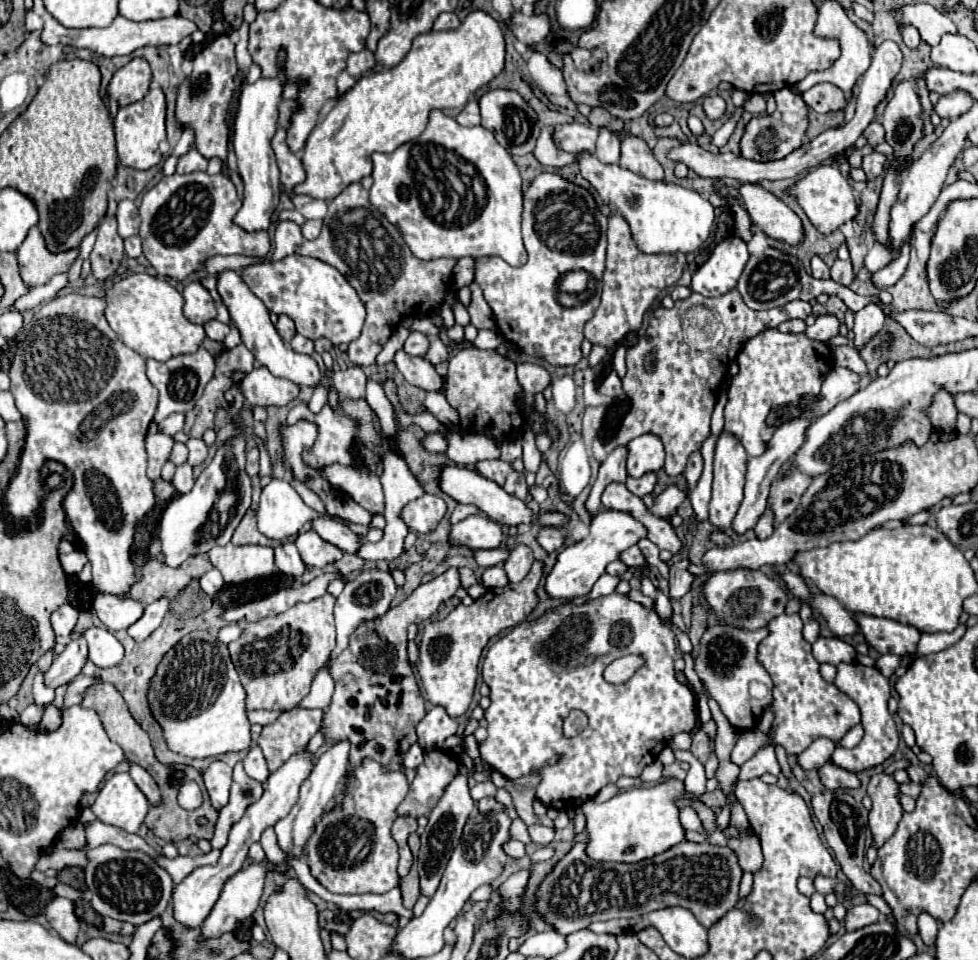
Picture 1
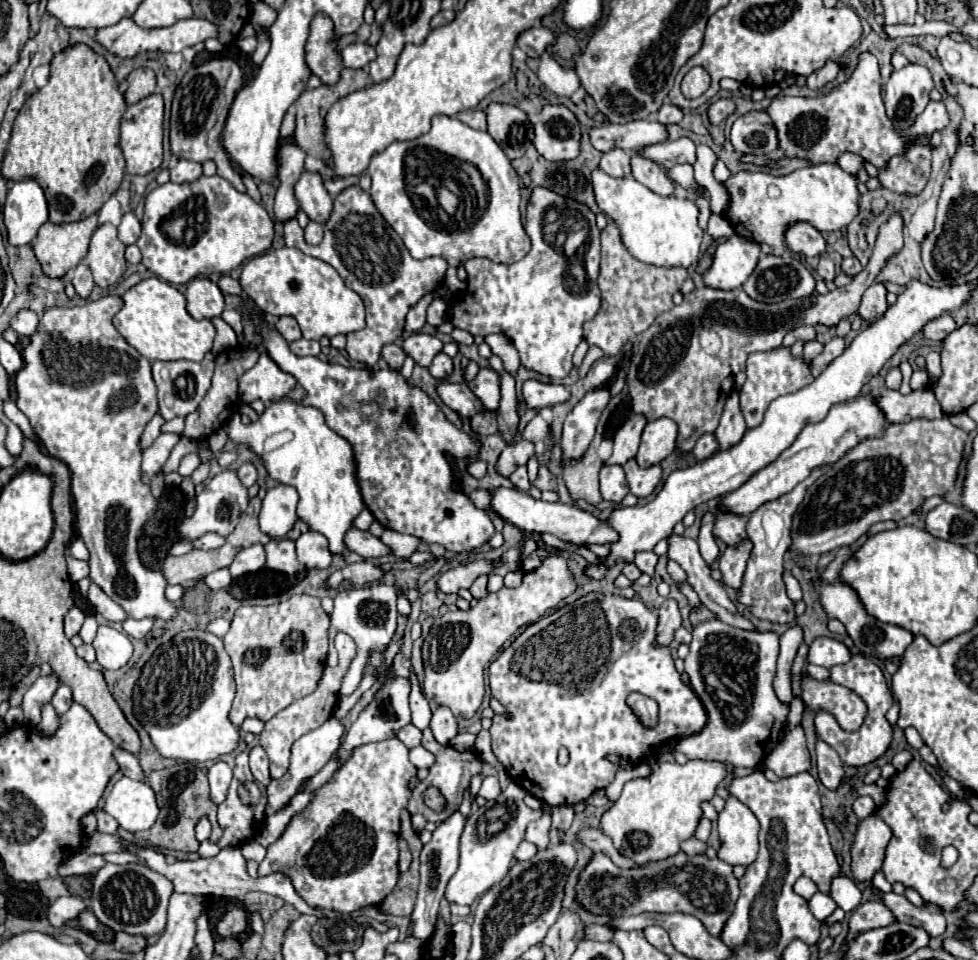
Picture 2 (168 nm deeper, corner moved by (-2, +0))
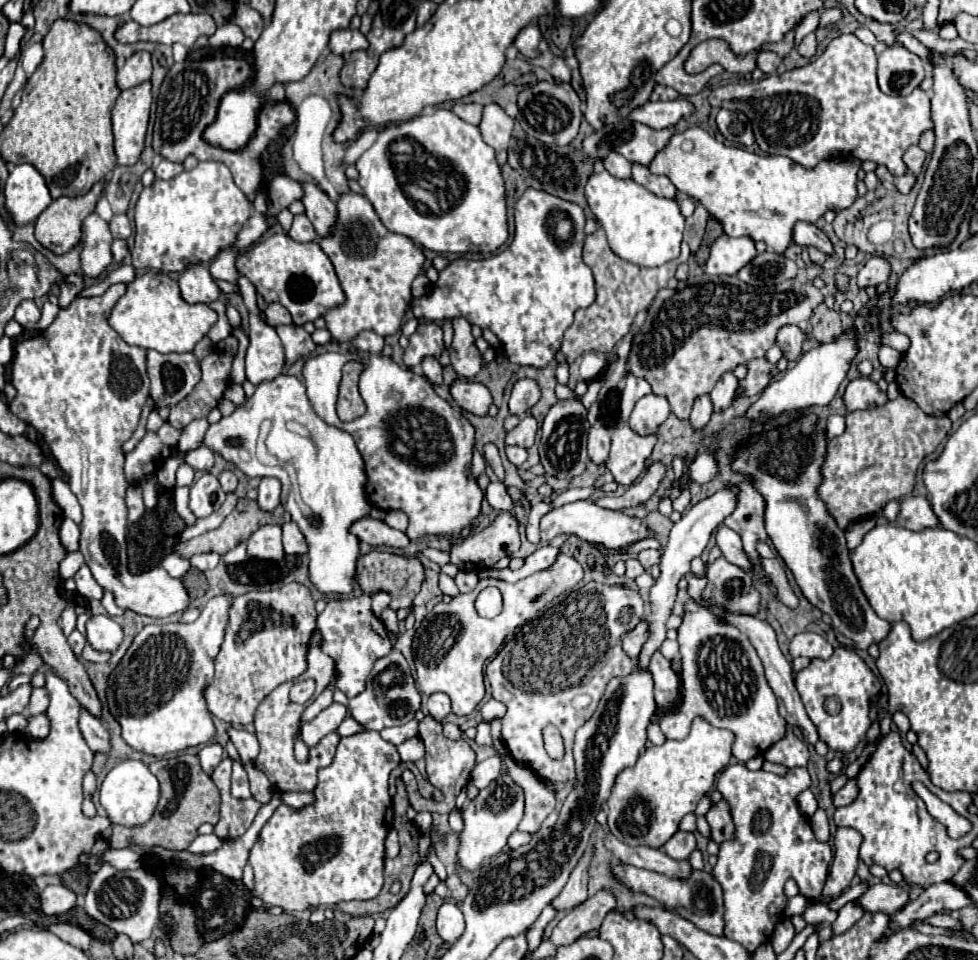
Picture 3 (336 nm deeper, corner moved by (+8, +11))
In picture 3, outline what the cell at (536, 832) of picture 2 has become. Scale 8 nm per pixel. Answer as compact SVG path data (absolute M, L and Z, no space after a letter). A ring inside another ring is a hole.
M506 755L506 771L526 793L526 811L520 823L520 831L536 833L540 823L554 811L556 805L554 793L542 787L534 773L524 763L510 759L510 755Z

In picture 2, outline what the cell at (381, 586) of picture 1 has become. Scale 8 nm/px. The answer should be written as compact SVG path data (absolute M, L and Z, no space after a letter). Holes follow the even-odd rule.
M376 582L372 586L364 586L364 588L352 588L352 590L342 590L338 592L338 596L334 598L334 612L332 612L332 624L330 624L330 652L328 652L328 666L336 666L336 648L334 648L334 638L338 632L348 634L354 644L356 644L356 656L350 662L346 674L344 674L344 682L340 686L340 694L352 694L356 690L356 686L362 680L362 670L364 670L364 662L368 658L368 654L372 650L386 650L388 642L394 636L396 630L396 588L392 584L386 582Z

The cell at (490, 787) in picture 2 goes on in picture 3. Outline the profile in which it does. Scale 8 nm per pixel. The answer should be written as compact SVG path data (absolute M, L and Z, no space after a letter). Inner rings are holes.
M494 755L486 761L480 761L476 763L474 771L472 771L472 777L470 777L470 783L476 785L478 789L484 789L488 787L494 779L500 777L500 769L502 769L502 761L500 761L500 755Z

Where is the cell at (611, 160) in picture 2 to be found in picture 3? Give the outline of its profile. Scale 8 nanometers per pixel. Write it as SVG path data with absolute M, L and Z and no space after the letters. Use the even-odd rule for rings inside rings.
M612 151L606 159L604 159L604 167L610 175L614 175L616 179L630 179L630 167L632 163L626 161L622 155L618 155L616 151Z

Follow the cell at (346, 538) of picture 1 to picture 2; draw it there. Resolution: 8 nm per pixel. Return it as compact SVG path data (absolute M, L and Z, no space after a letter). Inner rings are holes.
M348 530L348 534L344 536L344 544L350 552L356 552L362 558L378 558L378 556L386 556L390 550L380 542L380 538L374 538L370 532L362 532L362 530Z

